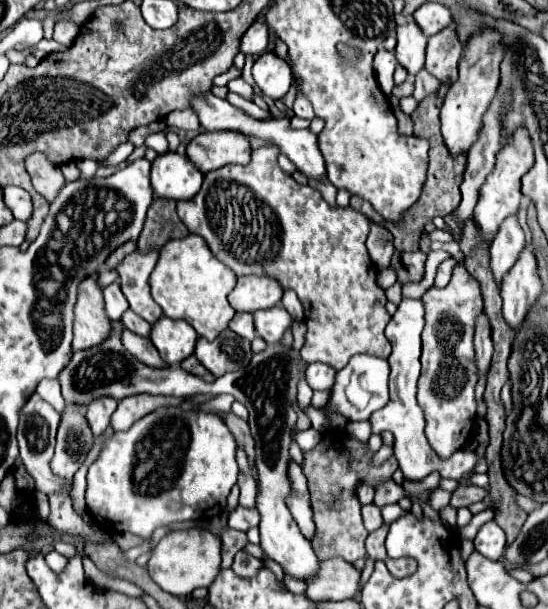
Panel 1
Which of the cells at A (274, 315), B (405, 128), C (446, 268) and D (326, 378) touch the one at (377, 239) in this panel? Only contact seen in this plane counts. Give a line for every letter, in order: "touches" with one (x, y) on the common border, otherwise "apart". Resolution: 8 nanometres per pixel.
A: apart
B: apart
C: apart
D: apart

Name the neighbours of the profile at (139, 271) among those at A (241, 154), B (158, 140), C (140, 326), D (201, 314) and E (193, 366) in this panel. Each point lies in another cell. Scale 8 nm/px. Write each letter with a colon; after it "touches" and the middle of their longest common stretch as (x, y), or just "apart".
A: apart
B: apart
C: touches (139, 315)
D: touches (150, 286)
E: apart

